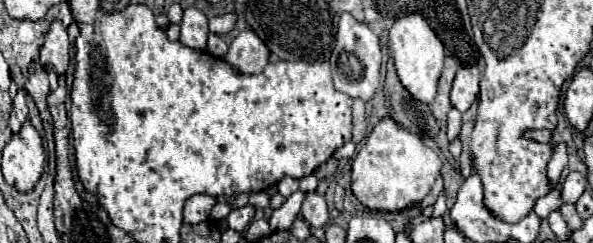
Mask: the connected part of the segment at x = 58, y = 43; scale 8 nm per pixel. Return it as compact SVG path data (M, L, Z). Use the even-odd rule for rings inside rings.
M60 20L52 22L48 34L44 36L40 62L48 72L56 72L56 74L64 74L70 64L70 40Z

